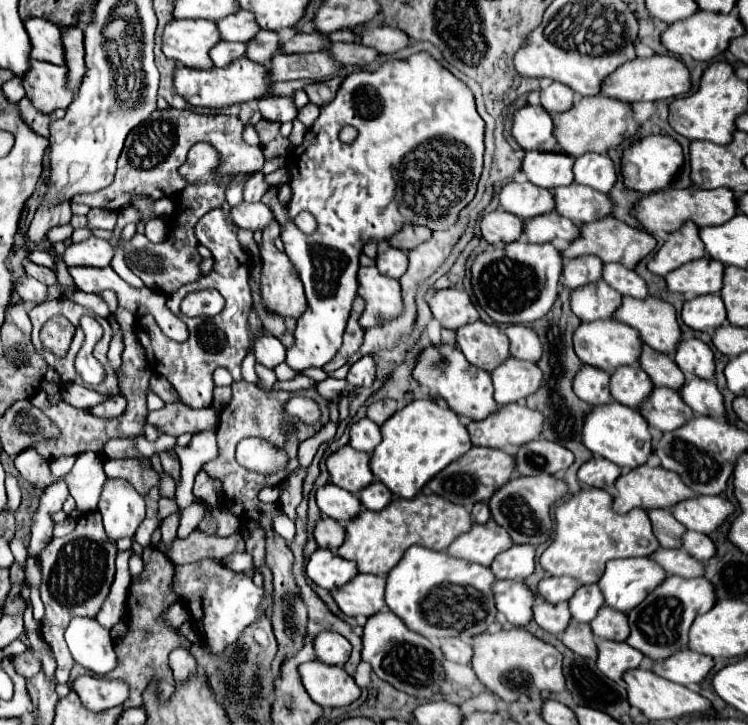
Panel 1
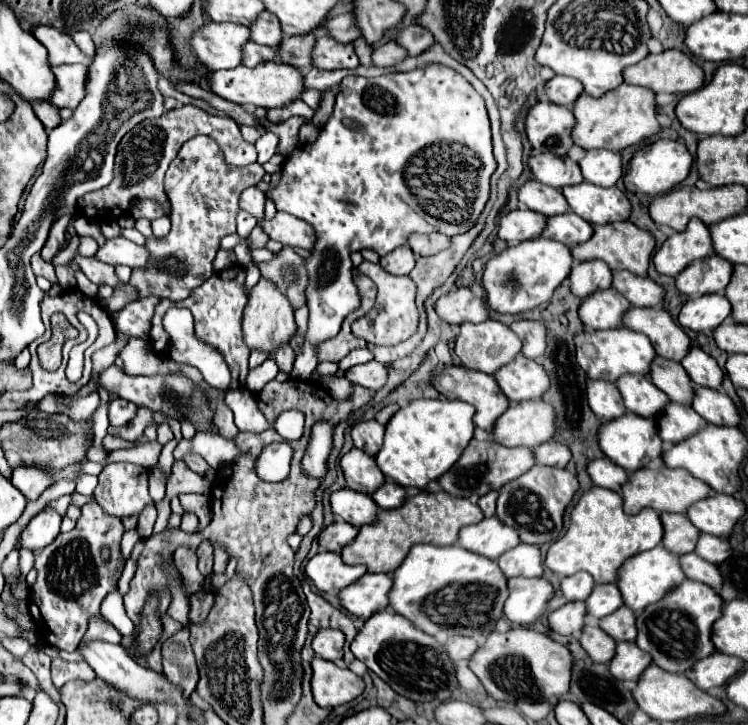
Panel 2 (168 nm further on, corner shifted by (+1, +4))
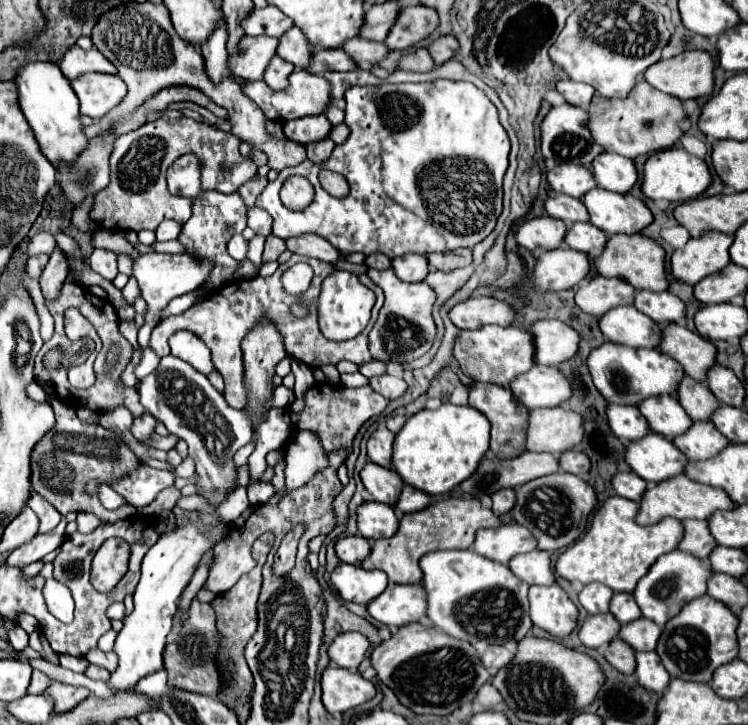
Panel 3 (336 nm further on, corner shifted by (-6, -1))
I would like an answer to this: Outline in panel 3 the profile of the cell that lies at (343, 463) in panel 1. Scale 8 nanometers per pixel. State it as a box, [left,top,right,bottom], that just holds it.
[361,462,403,506]

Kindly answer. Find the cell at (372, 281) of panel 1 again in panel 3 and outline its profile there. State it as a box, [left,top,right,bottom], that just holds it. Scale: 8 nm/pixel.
[367,270,437,362]

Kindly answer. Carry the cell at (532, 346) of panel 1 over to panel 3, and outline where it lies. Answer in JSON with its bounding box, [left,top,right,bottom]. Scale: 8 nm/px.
[531,320,581,366]

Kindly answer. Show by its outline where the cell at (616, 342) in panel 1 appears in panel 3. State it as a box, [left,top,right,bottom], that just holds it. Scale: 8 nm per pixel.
[587,342,685,406]

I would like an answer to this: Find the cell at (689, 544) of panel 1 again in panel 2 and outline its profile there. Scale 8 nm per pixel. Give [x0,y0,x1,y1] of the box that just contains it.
[694,535,730,565]

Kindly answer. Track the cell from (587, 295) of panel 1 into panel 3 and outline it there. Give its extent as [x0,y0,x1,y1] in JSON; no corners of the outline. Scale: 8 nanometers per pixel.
[599,306,661,348]

